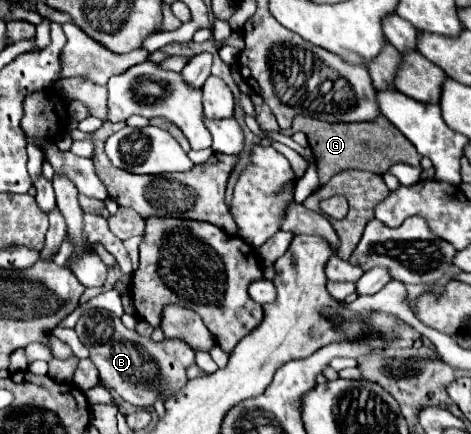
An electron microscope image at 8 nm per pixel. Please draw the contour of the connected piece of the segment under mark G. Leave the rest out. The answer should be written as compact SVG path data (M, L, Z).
M296 116L292 122L292 132L304 132L308 136L310 148L316 158L316 168L320 176L318 188L322 188L334 174L342 170L368 170L376 174L386 174L390 166L404 162L412 166L420 166L420 154L412 146L412 142L406 140L406 136L392 126L390 120L384 116L378 116L370 122L354 122L354 124L328 124L316 118L308 116Z

